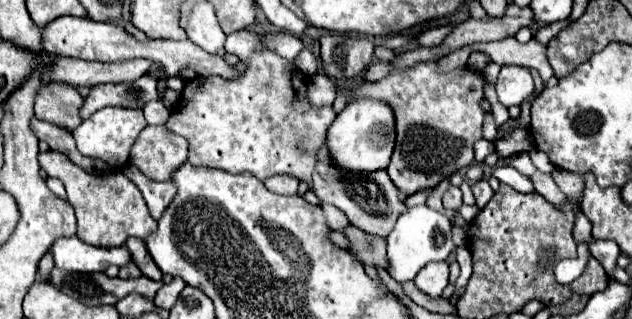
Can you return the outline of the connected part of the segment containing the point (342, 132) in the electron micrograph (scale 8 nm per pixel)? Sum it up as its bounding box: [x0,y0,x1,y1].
[327,100,395,172]

